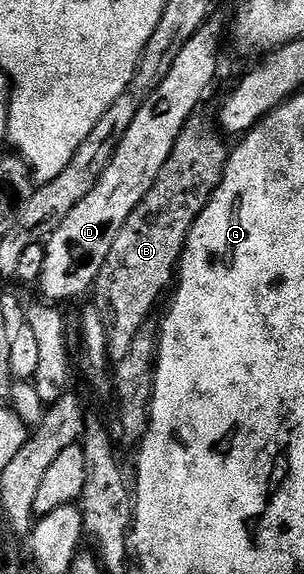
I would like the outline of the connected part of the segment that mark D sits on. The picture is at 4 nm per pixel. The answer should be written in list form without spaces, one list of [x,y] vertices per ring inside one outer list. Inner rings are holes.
[[[207,21],[192,36],[189,44],[181,48],[177,60],[173,60],[173,68],[165,72],[165,80],[161,80],[145,104],[141,104],[133,124],[129,124],[125,136],[121,136],[121,144],[117,144],[109,168],[101,172],[101,180],[93,184],[93,192],[89,192],[89,196],[85,196],[85,200],[81,200],[81,204],[77,204],[77,208],[73,208],[73,212],[69,212],[69,216],[65,216],[46,239],[37,288],[47,297],[44,299],[48,303],[64,304],[94,287],[117,232],[125,228],[125,220],[129,220],[133,208],[137,208],[149,188],[153,188],[185,124],[196,117],[198,110],[195,109],[210,92],[219,70],[219,37],[225,34],[225,26],[215,21]]]

